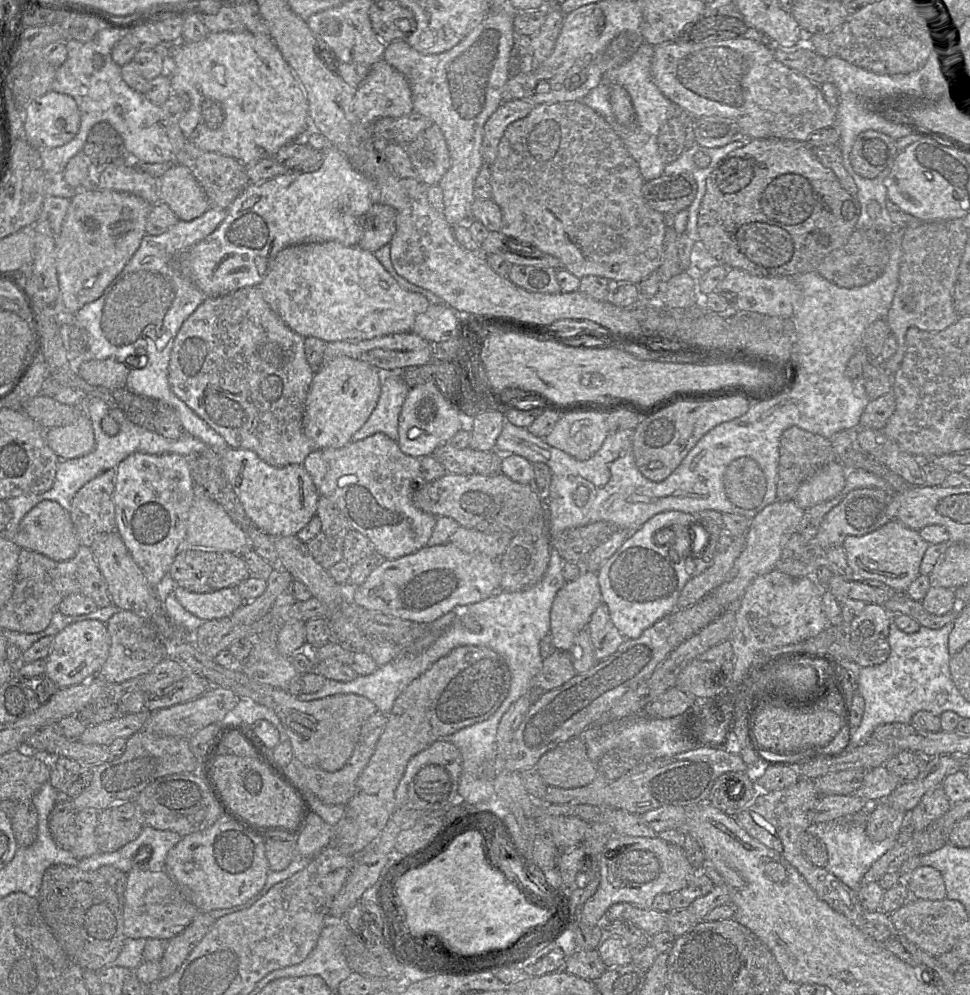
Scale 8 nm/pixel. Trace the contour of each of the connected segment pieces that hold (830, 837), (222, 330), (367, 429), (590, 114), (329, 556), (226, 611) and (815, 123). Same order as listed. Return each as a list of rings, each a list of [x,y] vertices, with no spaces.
[[[841,818],[830,822],[812,823],[806,832],[825,844],[828,853],[825,869],[854,891],[858,891],[863,885],[863,877],[872,864],[892,849],[896,840],[896,838],[886,838],[874,842],[867,836],[865,827],[846,825]]]
[[[245,287],[223,296],[206,298],[182,324],[175,337],[169,361],[169,385],[174,394],[223,437],[230,448],[251,450],[260,459],[274,467],[302,464],[308,454],[317,450],[315,444],[303,431],[305,400],[314,374],[315,370],[309,366],[306,360],[304,338],[292,331],[272,310],[264,300],[259,287]]]
[[[384,372],[377,404],[364,425],[353,434],[352,442],[375,433],[383,433],[392,440],[398,438],[398,419],[410,387],[401,372]]]
[[[576,101],[535,105],[532,111],[526,117],[511,123],[506,128],[504,135],[500,140],[500,143],[498,145],[497,157],[494,163],[491,165],[492,199],[501,208],[501,211],[502,211],[502,226],[500,231],[507,237],[516,239],[517,241],[531,243],[535,248],[537,248],[541,252],[549,254],[553,257],[556,257],[558,260],[562,262],[564,269],[566,269],[572,275],[576,276],[579,279],[585,276],[593,275],[593,276],[603,277],[608,280],[628,281],[638,285],[640,284],[641,281],[646,279],[648,276],[650,276],[654,271],[656,271],[661,266],[661,264],[663,263],[663,254],[664,254],[663,252],[664,237],[666,233],[666,228],[667,226],[669,226],[669,219],[667,219],[664,214],[653,210],[647,205],[643,197],[644,184],[645,184],[645,180],[640,173],[639,166],[627,151],[627,148],[624,142],[621,140],[621,138],[616,134],[616,132],[611,128],[611,126],[604,120],[604,118],[602,118],[590,107],[583,104],[583,102],[576,102]]]
[[[319,495],[318,497],[316,516],[318,516],[321,521],[321,529],[313,539],[306,543],[306,546],[315,561],[324,569],[328,569],[343,560],[343,543],[346,534],[351,528],[337,505],[324,496]]]
[[[167,577],[166,587],[172,589],[178,602],[203,622],[229,617],[244,604],[237,587],[222,588],[208,593],[190,592],[176,586]]]
[[[747,38],[691,42],[675,40],[653,46],[651,74],[654,83],[671,102],[696,118],[722,116],[735,120],[748,138],[778,138],[806,142],[816,130],[836,124],[836,112],[826,101],[820,85],[778,61],[772,45]]]

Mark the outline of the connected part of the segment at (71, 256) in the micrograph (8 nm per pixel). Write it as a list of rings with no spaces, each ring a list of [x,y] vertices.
[[[94,176],[87,188],[81,188],[70,199],[66,217],[56,240],[56,269],[66,311],[76,314],[85,304],[102,296],[135,254],[142,238],[147,234],[146,222],[151,208],[152,205],[134,194],[96,188]]]

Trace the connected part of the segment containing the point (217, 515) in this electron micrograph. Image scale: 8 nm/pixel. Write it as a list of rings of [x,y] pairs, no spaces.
[[[194,482],[194,498],[188,513],[186,536],[176,549],[176,554],[187,549],[241,554],[249,547],[250,542],[246,532],[230,518],[219,503],[211,499],[203,488],[197,487]]]

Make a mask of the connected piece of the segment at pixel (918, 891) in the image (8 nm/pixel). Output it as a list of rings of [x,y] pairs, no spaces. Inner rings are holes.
[[[918,866],[907,874],[905,880],[910,898],[942,900],[946,897],[945,884],[939,871],[931,866]]]

